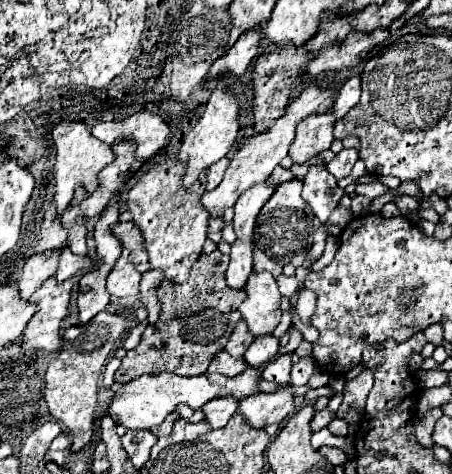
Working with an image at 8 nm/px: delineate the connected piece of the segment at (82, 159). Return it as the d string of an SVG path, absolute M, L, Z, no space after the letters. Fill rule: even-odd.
M60 122L52 130L52 140L56 146L56 164L52 170L54 172L54 186L56 186L54 206L56 206L56 214L62 216L64 210L68 208L78 184L84 186L88 194L92 194L96 190L98 170L102 170L102 166L110 164L114 160L114 154L108 144L100 142L98 138L94 138L90 134L90 126L86 126L84 122Z

